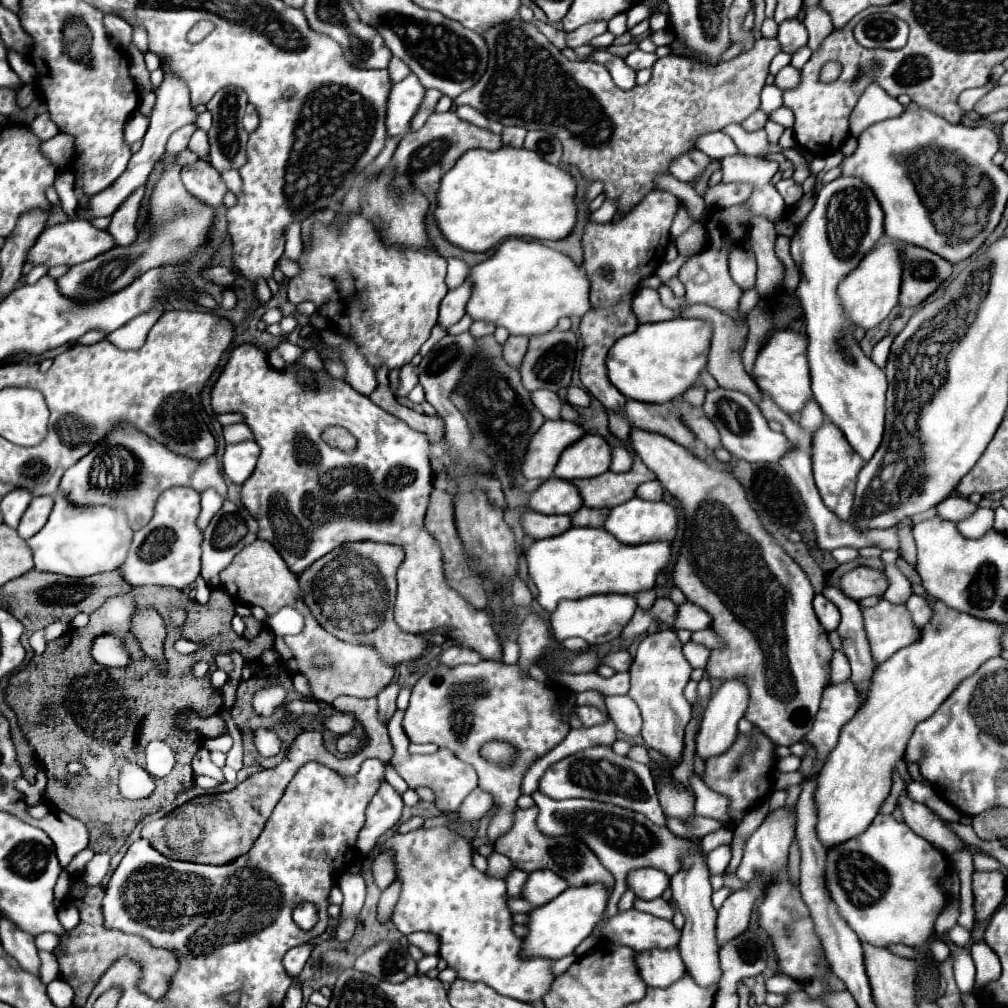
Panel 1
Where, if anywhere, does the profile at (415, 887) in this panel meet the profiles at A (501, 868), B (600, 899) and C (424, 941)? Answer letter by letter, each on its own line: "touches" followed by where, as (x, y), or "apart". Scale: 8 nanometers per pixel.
A: touches (493, 877)
B: touches (533, 955)
C: touches (431, 934)

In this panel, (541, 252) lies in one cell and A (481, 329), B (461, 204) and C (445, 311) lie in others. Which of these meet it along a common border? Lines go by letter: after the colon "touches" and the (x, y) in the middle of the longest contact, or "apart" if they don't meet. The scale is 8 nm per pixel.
A: touches (486, 321)
B: touches (507, 239)
C: touches (470, 294)

